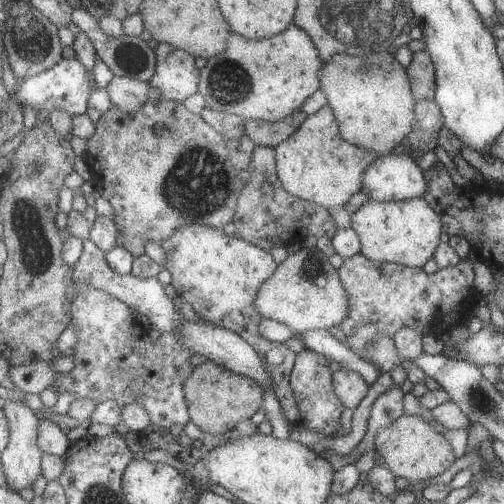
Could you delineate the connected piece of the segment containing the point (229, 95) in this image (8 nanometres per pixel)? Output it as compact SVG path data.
M293 25L285 32L263 40L250 40L234 32L230 36L227 52L209 59L202 68L200 94L206 100L206 106L213 110L240 115L245 119L277 122L302 109L305 102L322 89L325 63L314 39L302 27Z

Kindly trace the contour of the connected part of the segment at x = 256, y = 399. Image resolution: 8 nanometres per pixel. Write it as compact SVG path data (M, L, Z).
M206 360L195 367L195 372L186 382L186 398L192 422L203 435L223 435L234 430L243 420L262 412L265 393L259 382L231 371L225 366Z

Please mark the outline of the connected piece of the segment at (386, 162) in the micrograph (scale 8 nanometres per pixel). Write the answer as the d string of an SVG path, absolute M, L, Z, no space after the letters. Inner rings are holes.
M409 154L380 156L365 173L362 192L380 202L423 198L430 189L426 172Z

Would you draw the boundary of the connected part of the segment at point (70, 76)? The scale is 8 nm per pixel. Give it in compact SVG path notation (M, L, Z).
M65 58L60 64L46 72L23 78L18 81L17 86L13 94L24 109L33 108L37 112L47 110L49 113L53 110L65 110L73 116L86 114L90 107L91 96L96 88L93 79L85 70L85 64L81 64L75 58Z

